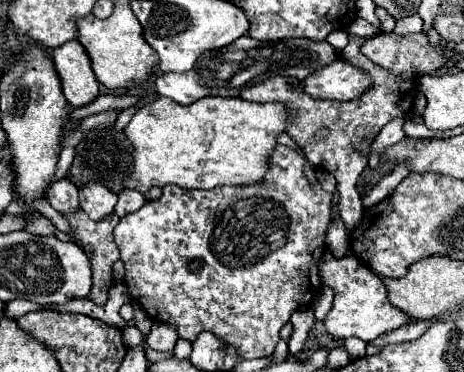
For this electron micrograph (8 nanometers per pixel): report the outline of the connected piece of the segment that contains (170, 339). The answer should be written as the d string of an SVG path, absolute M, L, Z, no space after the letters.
M153 322L151 332L147 334L147 346L153 350L161 350L161 352L173 352L177 342L177 332L173 328L169 328L167 324L161 322Z

